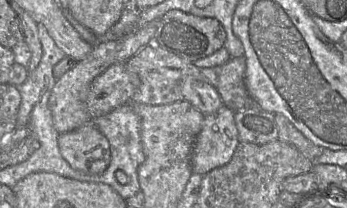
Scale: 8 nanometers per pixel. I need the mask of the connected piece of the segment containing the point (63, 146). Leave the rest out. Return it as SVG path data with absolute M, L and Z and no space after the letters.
M93 123L60 134L58 146L73 169L90 175L103 173L111 161L109 141Z

